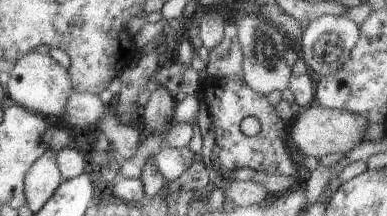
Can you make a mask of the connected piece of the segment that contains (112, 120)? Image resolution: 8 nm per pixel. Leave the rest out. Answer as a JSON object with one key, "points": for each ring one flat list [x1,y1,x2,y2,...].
{"points":[[109,109,105,116,97,121,96,126,103,130,107,136,111,150,118,157,119,161,129,160,135,156,135,152,139,146,139,136,141,132,133,126,121,124,121,121,116,119,112,110]]}

